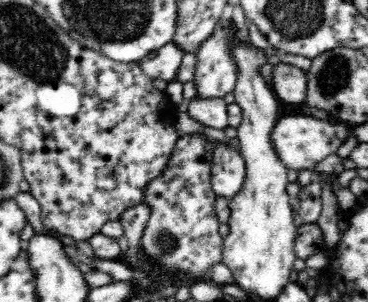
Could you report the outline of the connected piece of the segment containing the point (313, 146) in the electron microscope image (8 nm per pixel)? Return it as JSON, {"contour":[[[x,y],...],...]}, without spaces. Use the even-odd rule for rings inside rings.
{"contour":[[[299,112],[285,113],[278,118],[275,127],[273,127],[271,144],[285,168],[294,169],[299,173],[304,169],[315,169],[316,165],[321,163],[327,155],[336,153],[339,145],[347,139],[351,128],[352,126],[349,124],[337,120],[336,124],[331,124]]]}

